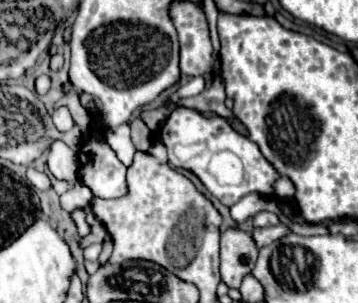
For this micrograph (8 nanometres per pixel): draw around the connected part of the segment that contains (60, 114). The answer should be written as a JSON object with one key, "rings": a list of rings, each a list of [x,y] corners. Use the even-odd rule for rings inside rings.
{"rings":[[[66,106],[56,108],[56,110],[54,110],[54,114],[52,114],[52,118],[54,118],[54,124],[60,132],[68,130],[68,128],[70,128],[70,124],[74,124],[74,120],[72,120],[72,116],[70,116],[70,112],[68,112],[68,108],[66,108]]]}

